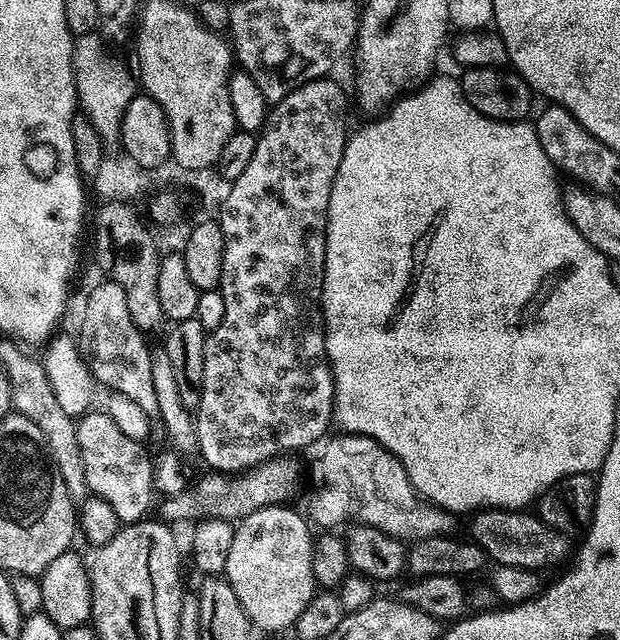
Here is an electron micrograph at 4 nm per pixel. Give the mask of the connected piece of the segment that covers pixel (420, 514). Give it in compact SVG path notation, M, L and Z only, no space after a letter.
M357 434L337 435L331 435L321 445L318 461L308 468L309 478L311 476L318 487L310 500L308 516L315 525L319 524L319 529L334 530L337 524L350 520L372 526L403 542L449 536L454 532L455 513L431 507L423 500L411 486L402 463L379 440Z

